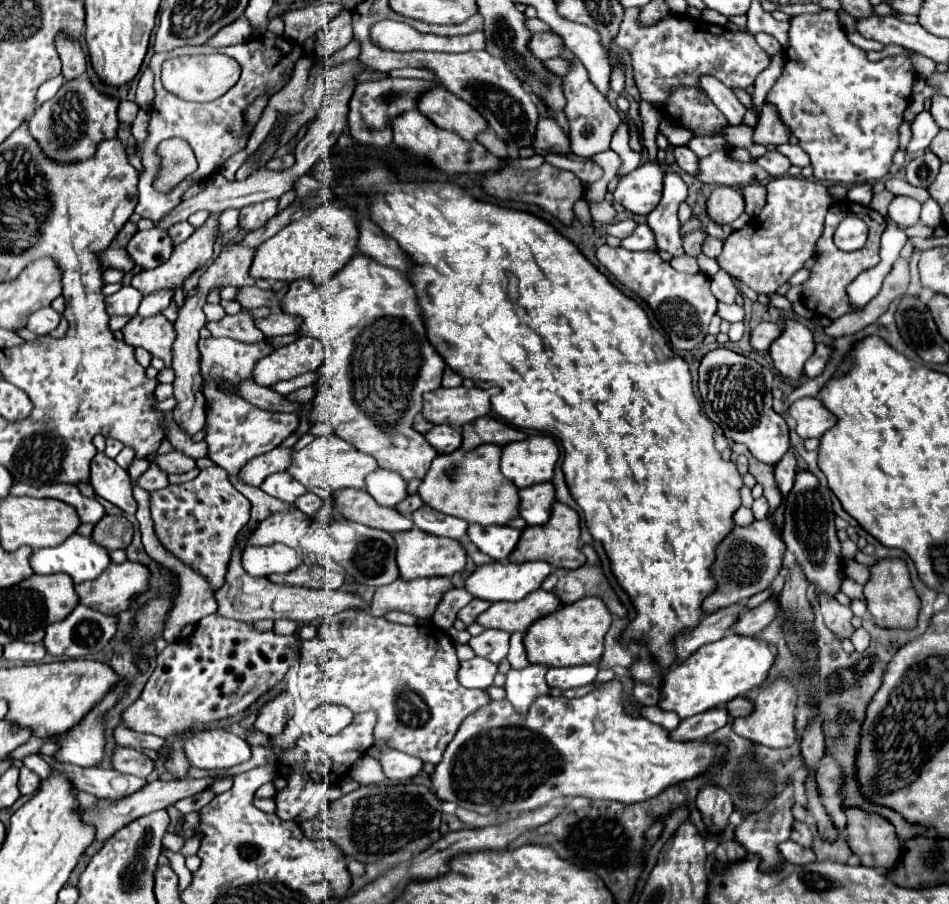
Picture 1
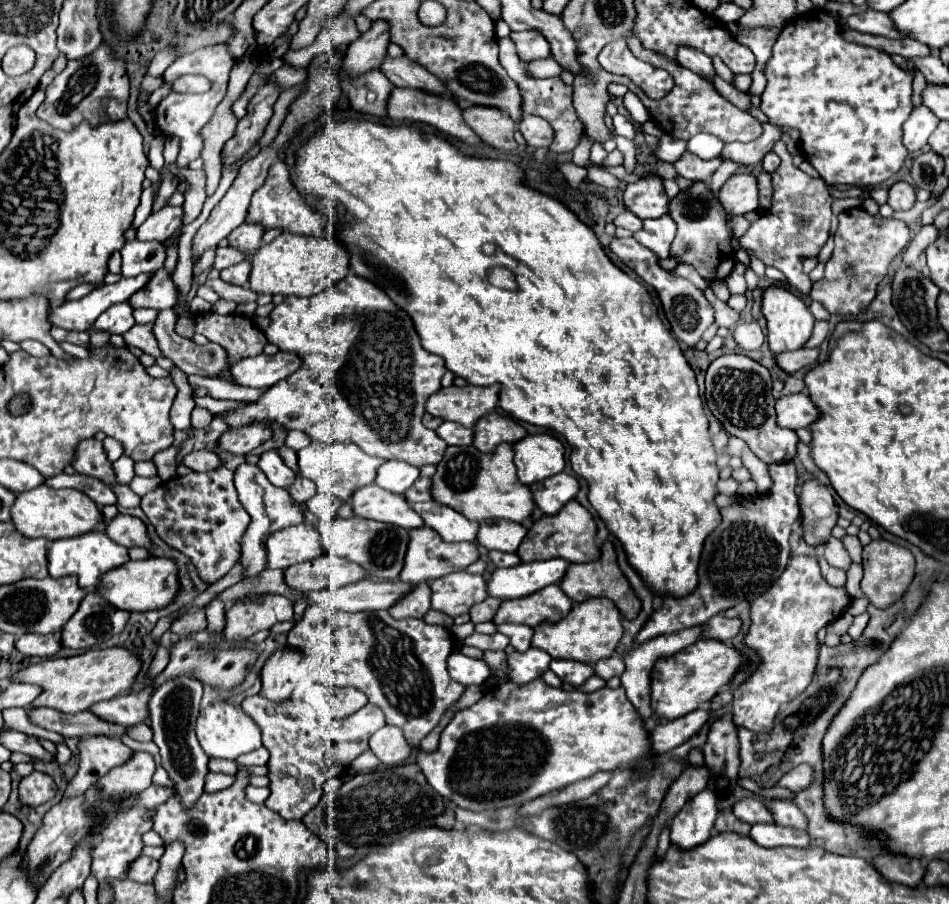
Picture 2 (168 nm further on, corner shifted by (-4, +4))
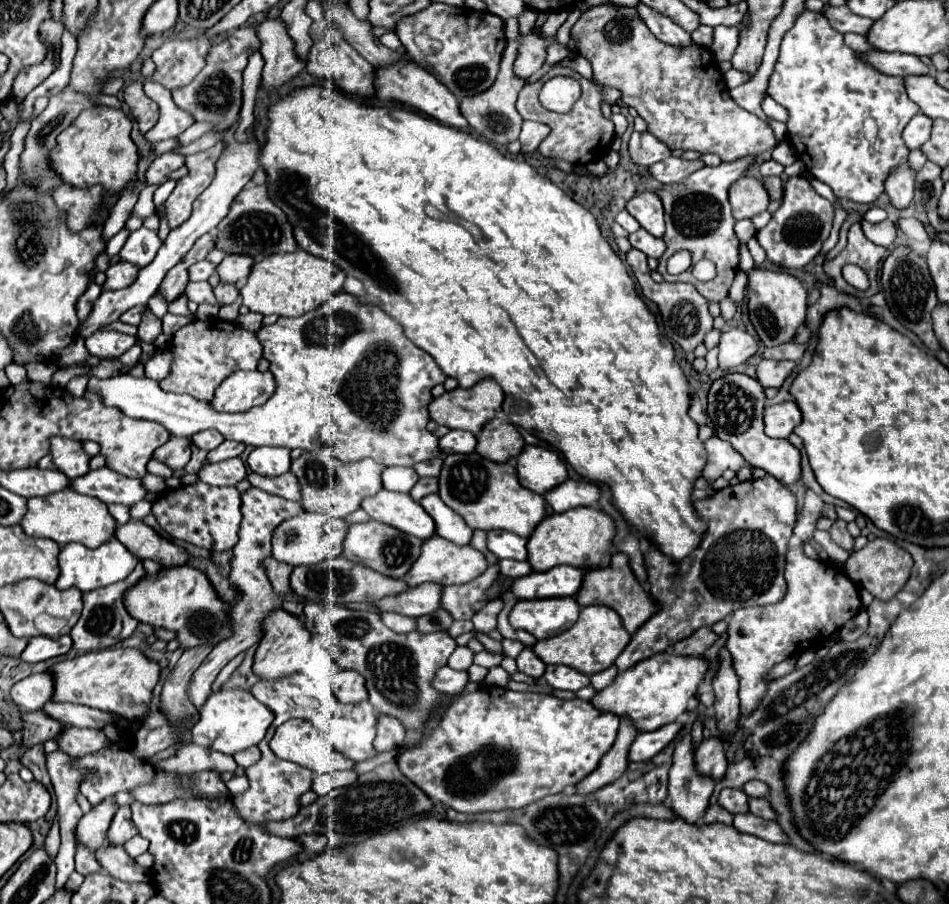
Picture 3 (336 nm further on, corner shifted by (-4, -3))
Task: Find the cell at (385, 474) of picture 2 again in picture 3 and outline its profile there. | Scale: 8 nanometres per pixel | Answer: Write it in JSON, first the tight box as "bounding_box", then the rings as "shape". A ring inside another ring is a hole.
{"bounding_box":[383,467,419,493],"shape":[[[385,467],[383,471],[383,487],[389,491],[403,491],[409,493],[411,487],[417,483],[419,475],[413,467]]]}

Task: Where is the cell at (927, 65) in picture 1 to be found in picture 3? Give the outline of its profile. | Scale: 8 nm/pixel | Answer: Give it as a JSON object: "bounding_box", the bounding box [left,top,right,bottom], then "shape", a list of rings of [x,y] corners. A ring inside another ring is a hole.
{"bounding_box":[845,33,873,53],"shape":[[[847,33],[847,35],[845,35],[845,43],[847,43],[853,51],[857,51],[857,53],[865,53],[865,51],[871,51],[871,49],[873,49],[873,47],[869,47],[869,43],[865,43],[865,37],[857,33]]]}

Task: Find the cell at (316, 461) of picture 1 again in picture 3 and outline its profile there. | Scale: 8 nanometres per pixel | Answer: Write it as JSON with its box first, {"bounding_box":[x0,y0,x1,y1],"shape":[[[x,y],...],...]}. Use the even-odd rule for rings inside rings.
{"bounding_box":[291,453,385,517],"shape":[[[303,453],[291,463],[291,473],[295,473],[301,485],[301,505],[305,511],[327,513],[331,517],[347,517],[361,507],[365,497],[375,495],[381,489],[381,471],[385,467],[373,459],[361,459],[357,463],[343,463],[339,459],[319,455],[311,459],[311,453]]]}

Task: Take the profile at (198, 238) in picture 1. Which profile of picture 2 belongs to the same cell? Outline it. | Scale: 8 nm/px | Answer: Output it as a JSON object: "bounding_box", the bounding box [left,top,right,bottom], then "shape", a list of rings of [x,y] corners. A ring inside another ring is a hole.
{"bounding_box":[129,268,179,310],"shape":[[[159,268],[157,272],[153,272],[149,282],[129,298],[133,308],[157,308],[157,310],[173,308],[177,300],[179,290],[167,268]]]}

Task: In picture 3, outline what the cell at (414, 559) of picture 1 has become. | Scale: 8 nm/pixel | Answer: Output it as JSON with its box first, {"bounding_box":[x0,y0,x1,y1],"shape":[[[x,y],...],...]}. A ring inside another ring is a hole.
{"bounding_box":[405,535,487,587],"shape":[[[433,535],[425,541],[425,547],[421,547],[421,559],[411,567],[409,575],[405,575],[405,581],[409,587],[417,587],[421,583],[439,583],[439,585],[463,585],[473,579],[477,579],[487,569],[487,559],[483,553],[473,549],[471,545],[455,545],[447,539],[441,539],[439,535]]]}

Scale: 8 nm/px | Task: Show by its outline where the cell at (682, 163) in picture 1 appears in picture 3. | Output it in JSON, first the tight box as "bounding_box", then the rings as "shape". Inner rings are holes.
{"bounding_box":[629,131,671,167],"shape":[[[633,131],[631,141],[629,141],[629,155],[631,155],[631,161],[635,165],[649,167],[657,161],[663,161],[663,159],[671,157],[671,149],[665,147],[665,143],[661,143],[649,131],[645,131],[645,133]]]}

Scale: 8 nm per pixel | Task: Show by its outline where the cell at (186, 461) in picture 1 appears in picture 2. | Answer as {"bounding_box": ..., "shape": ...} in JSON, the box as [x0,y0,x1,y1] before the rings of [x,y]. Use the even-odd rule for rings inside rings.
{"bounding_box":[183,450,221,472],"shape":[[[197,450],[197,452],[189,452],[185,458],[183,458],[183,464],[195,472],[201,472],[201,470],[211,470],[211,468],[217,468],[221,466],[221,458],[215,454],[215,452],[209,452],[209,450]]]}

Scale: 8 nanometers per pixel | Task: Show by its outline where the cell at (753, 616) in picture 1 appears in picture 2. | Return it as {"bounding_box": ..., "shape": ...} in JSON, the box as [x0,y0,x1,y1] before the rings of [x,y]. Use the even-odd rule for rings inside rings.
{"bounding_box":[707,616,741,642],"shape":[[[713,616],[707,624],[709,624],[709,638],[717,638],[717,640],[723,640],[723,642],[731,640],[741,630],[741,620],[739,618]]]}

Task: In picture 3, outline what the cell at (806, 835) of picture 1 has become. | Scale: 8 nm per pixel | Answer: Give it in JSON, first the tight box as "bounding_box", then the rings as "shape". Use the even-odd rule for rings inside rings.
{"bounding_box":[749,799,775,819],"shape":[[[749,799],[749,811],[757,817],[765,817],[765,819],[775,819],[775,813],[769,807],[767,799]]]}

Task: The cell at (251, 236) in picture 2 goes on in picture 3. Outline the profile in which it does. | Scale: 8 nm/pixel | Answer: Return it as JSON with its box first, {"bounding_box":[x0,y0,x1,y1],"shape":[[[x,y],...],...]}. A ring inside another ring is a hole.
{"bounding_box":[217,255,253,287],"shape":[[[233,255],[233,257],[225,257],[219,265],[217,265],[217,275],[219,275],[219,283],[233,283],[237,287],[241,287],[245,283],[245,279],[249,277],[253,259],[245,257],[245,255]]]}

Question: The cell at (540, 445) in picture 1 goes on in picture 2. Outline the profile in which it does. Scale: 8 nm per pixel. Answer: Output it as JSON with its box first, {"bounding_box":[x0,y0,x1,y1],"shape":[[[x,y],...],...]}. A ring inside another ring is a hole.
{"bounding_box":[513,434,565,484],"shape":[[[529,434],[513,444],[513,450],[517,478],[523,484],[545,480],[553,474],[559,474],[565,466],[565,448],[561,440],[553,434]]]}

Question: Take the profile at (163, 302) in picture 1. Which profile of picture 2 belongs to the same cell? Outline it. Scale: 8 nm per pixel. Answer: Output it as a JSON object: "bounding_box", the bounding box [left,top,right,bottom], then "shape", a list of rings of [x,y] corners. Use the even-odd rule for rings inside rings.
{"bounding_box":[135,308,159,324],"shape":[[[137,308],[135,310],[135,320],[139,324],[147,324],[147,322],[153,322],[157,318],[157,314],[159,314],[159,310],[155,310],[155,308]]]}

